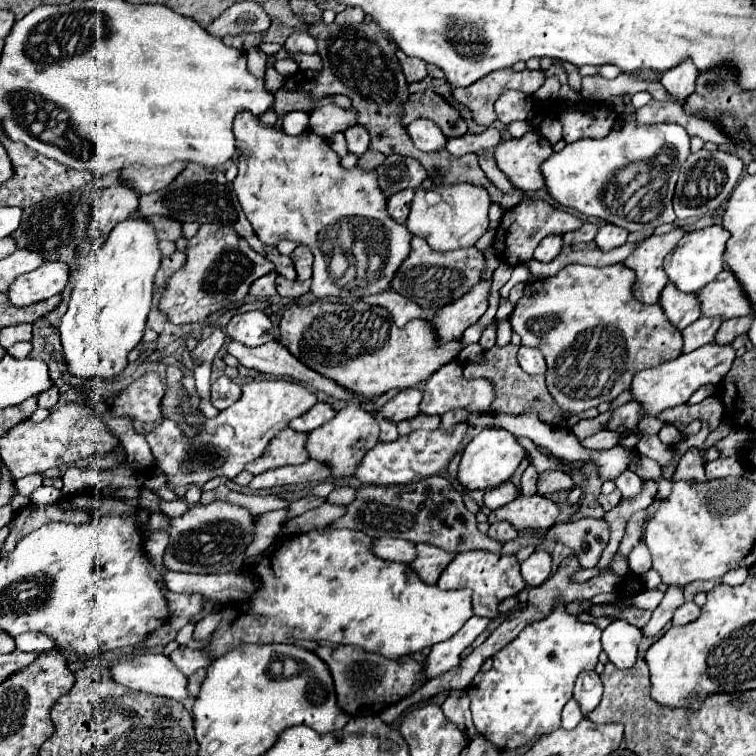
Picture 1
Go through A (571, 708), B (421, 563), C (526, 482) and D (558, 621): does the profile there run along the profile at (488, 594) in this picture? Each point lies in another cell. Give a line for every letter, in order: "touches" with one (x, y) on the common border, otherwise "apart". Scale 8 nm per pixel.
A: apart
B: touches (446, 567)
C: apart
D: apart

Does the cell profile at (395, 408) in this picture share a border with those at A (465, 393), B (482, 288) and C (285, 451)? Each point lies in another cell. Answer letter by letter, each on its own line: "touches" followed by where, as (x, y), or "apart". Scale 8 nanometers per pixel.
A: touches (422, 399)
B: apart
C: apart

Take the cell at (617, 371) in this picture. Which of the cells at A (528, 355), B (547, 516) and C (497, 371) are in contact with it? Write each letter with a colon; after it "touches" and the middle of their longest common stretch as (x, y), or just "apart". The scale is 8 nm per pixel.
A: touches (541, 352)
B: apart
C: touches (553, 399)

